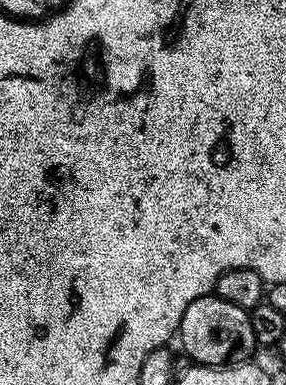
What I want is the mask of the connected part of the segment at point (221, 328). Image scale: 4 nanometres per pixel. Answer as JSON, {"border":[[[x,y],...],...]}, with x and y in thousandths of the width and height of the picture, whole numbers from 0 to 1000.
{"border":[[[745,758],[657,790],[622,847],[619,875],[636,878],[636,909],[668,930],[661,938],[696,951],[843,945],[895,909],[874,808],[825,800],[825,790],[797,790],[797,779],[769,779]]]}

